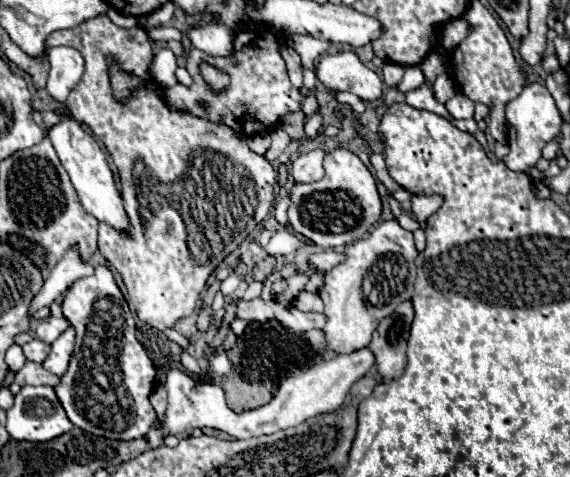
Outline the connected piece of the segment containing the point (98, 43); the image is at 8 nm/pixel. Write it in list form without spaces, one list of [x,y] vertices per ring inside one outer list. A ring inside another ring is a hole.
[[[98,16],[84,22],[80,28],[52,32],[46,45],[44,56],[48,56],[50,48],[64,45],[76,48],[86,58],[86,72],[76,88],[72,88],[66,108],[76,122],[86,124],[104,142],[120,174],[124,208],[132,230],[130,236],[124,236],[122,232],[100,224],[98,250],[106,262],[120,272],[138,318],[160,332],[174,328],[180,318],[194,312],[198,296],[212,270],[250,234],[250,224],[260,224],[270,212],[270,206],[274,206],[276,172],[264,156],[258,156],[248,148],[244,136],[236,136],[226,124],[212,124],[212,120],[200,120],[198,116],[188,116],[188,112],[172,110],[164,104],[164,96],[160,96],[164,90],[160,84],[152,82],[148,72],[154,54],[144,28],[136,26],[124,30],[112,24],[108,16]],[[108,56],[118,62],[120,70],[134,74],[142,82],[142,86],[124,102],[118,102],[112,96]]]

